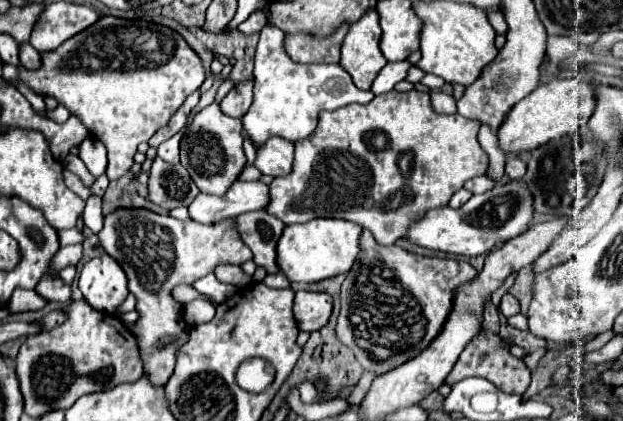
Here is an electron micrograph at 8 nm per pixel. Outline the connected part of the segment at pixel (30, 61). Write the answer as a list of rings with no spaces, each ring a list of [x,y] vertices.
[[[29,42],[21,44],[19,50],[19,60],[23,66],[31,70],[41,67],[41,56]]]

